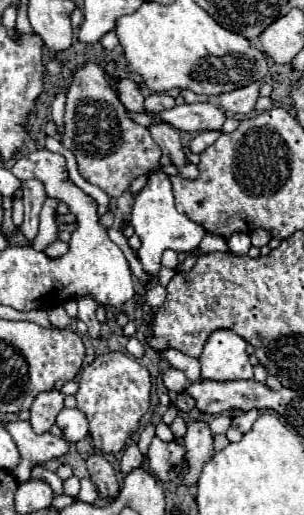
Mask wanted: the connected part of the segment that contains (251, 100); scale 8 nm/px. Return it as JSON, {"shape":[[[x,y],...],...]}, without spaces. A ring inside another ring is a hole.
{"shape":[[[255,82],[245,88],[221,94],[219,104],[233,114],[249,114],[249,112],[253,112],[257,98],[259,98],[259,84]]]}

